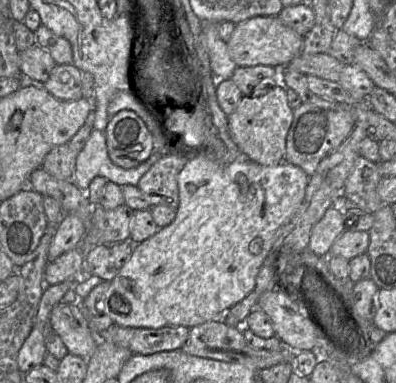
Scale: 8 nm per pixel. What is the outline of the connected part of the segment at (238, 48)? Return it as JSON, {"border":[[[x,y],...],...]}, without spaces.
{"border":[[[255,16],[235,24],[226,44],[231,59],[239,67],[267,65],[282,68],[301,52],[303,36],[286,26],[278,16]]]}

